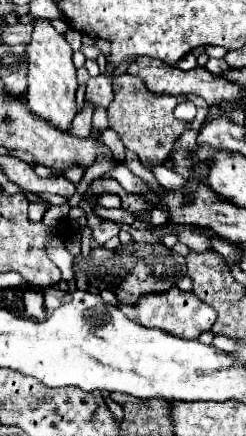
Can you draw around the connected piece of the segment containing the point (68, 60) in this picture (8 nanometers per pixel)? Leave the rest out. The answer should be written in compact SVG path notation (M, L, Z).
M34 19L32 23L34 23L34 31L28 43L30 69L28 69L26 103L32 113L50 121L60 131L68 131L74 115L78 113L78 105L76 105L78 81L76 81L76 67L72 63L72 47L64 39L64 35L60 35L48 23L48 19Z

